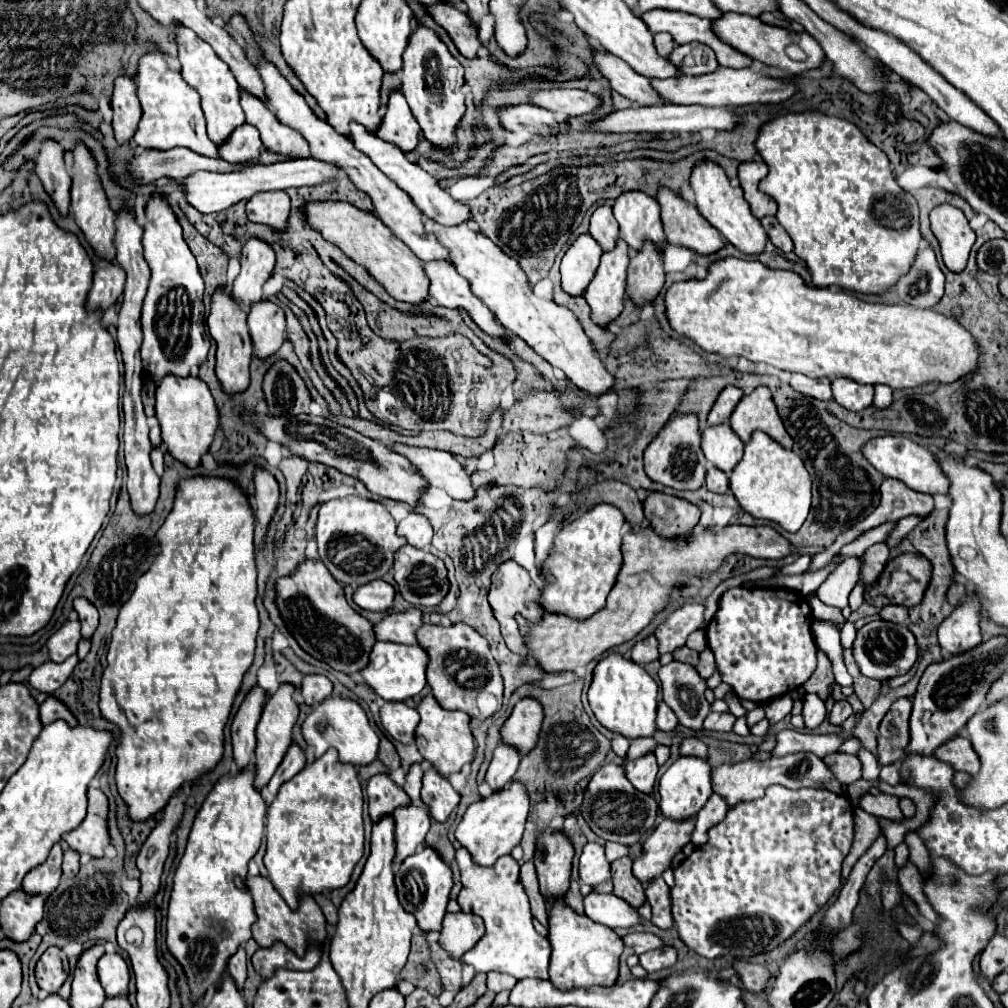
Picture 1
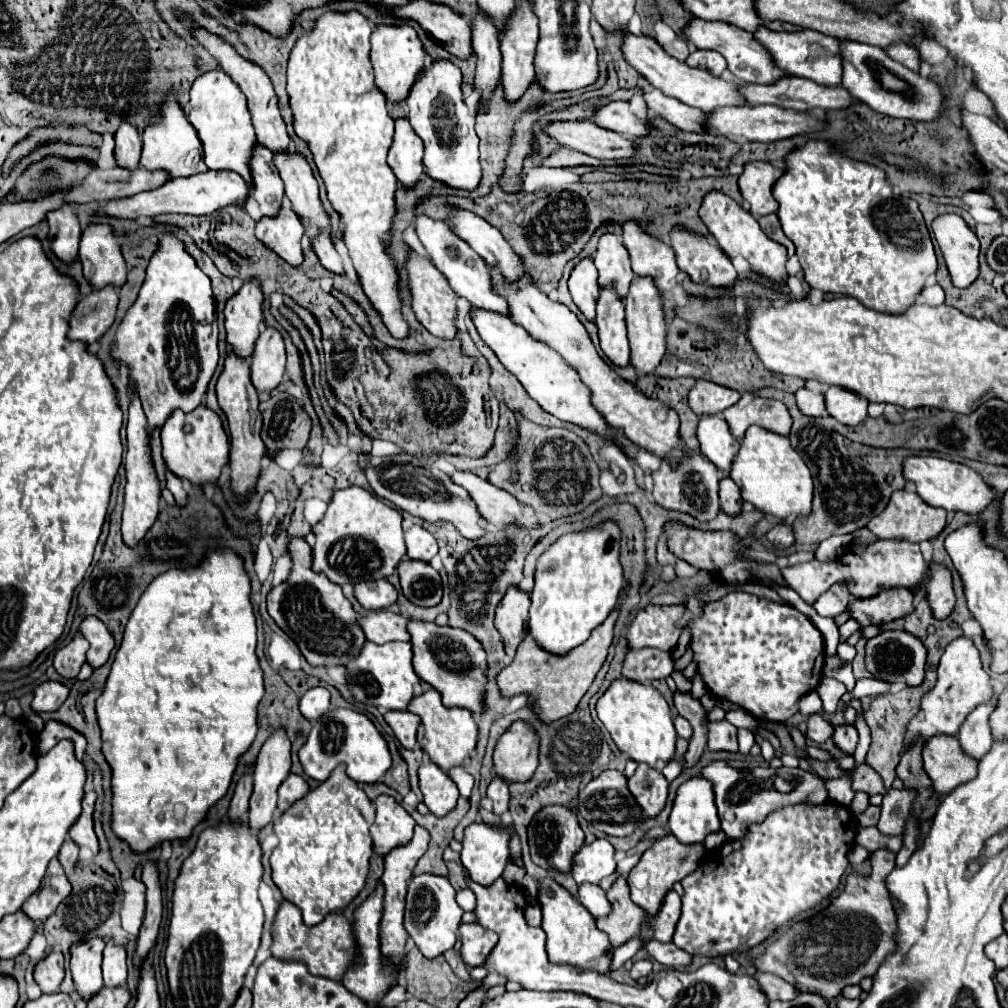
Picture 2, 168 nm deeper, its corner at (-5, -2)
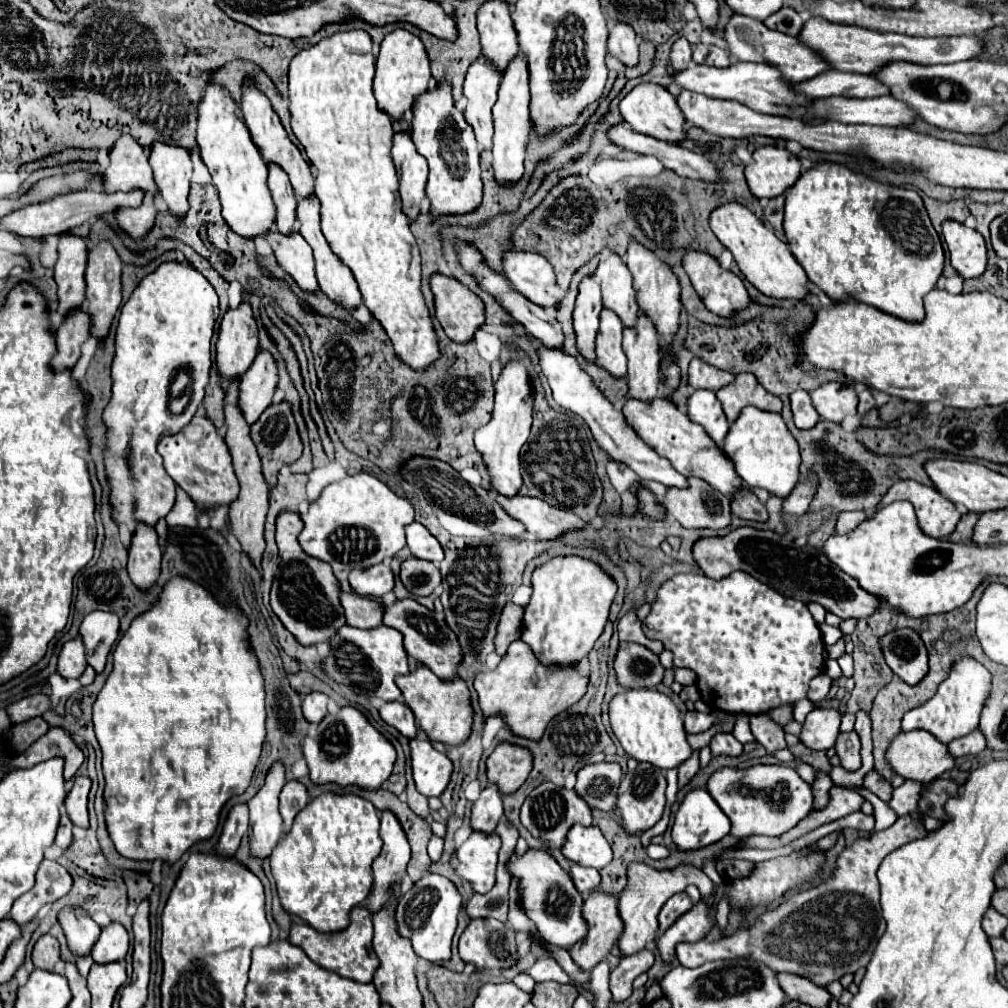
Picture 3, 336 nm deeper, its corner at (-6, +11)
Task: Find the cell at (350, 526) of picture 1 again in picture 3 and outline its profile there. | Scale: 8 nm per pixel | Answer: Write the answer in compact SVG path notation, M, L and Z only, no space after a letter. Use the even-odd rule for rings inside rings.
M358 473L326 485L320 497L310 503L310 509L300 513L300 519L304 523L298 535L302 549L310 557L332 565L334 571L352 571L382 563L406 545L404 527L414 521L414 507L376 477Z

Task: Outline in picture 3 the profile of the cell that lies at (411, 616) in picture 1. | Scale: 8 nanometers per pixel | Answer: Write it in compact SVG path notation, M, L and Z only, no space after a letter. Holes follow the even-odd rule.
M340 593L344 617L350 627L372 629L382 625L382 603L356 593Z

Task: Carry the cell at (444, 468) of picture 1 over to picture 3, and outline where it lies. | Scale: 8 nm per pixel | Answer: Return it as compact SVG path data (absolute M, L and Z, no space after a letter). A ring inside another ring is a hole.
M516 495L514 499L498 499L504 511L526 525L528 533L544 539L556 539L568 531L582 531L586 523L572 511L550 507L546 501L536 497Z

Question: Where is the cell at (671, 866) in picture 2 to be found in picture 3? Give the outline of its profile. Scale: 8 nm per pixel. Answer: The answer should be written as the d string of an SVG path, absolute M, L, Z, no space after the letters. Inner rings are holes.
M632 863L630 865L630 891L624 891L618 899L618 915L624 923L624 929L616 941L622 957L634 955L642 951L644 947L650 947L652 941L658 935L658 911L662 905L688 885L696 885L702 901L706 907L714 907L714 883L706 877L706 873L698 871L696 867L676 867L674 871L656 871L644 863Z

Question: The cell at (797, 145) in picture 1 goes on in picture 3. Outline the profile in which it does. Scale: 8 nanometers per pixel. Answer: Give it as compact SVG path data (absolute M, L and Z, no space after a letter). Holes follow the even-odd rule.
M818 163L810 171L802 173L792 189L788 189L784 231L794 259L802 265L808 279L832 301L846 301L852 297L902 321L924 321L926 313L922 299L936 287L936 281L942 275L944 251L916 191L872 181L842 165Z

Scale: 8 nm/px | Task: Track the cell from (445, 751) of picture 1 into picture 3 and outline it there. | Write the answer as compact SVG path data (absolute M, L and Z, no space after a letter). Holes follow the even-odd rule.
M418 667L410 675L398 675L396 685L404 695L404 703L412 709L420 727L430 735L432 741L440 741L444 745L462 743L466 735L470 735L472 723L472 707L470 707L470 691L464 679L440 679L428 667Z

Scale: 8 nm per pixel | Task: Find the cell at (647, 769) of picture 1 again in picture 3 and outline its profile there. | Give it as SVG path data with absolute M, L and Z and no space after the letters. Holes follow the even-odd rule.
M638 763L638 767L622 777L622 783L618 787L618 815L620 815L620 827L626 835L638 835L654 827L666 805L666 777L658 767L648 767L648 763Z

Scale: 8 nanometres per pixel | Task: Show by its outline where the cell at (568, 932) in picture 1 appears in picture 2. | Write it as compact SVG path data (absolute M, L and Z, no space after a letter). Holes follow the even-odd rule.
M547 878L539 882L539 904L543 910L541 928L547 934L547 954L553 964L569 964L579 970L593 970L599 974L611 972L613 946L609 944L609 936L597 928L595 918L585 912L585 908L581 908L577 898Z

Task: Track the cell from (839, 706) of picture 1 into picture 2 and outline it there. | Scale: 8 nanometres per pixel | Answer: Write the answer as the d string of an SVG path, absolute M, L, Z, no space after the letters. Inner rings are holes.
M841 724L841 726L835 726L835 732L833 732L833 740L835 744L847 752L847 754L853 754L855 746L857 746L857 730L849 724Z

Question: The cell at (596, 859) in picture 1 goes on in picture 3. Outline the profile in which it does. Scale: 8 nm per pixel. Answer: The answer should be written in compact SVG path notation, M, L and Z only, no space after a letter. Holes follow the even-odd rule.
M572 825L562 845L562 855L572 863L602 869L610 863L612 849L596 825Z

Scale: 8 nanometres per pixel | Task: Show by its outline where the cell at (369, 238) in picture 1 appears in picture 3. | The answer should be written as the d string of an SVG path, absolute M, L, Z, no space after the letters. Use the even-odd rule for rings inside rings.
M440 273L432 275L430 287L436 297L436 319L444 333L456 343L470 343L484 323L482 299L460 281Z

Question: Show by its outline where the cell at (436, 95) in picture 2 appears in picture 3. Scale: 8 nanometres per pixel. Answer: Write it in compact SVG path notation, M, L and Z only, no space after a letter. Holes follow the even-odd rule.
M438 85L434 91L426 91L418 103L414 103L412 141L416 151L426 157L430 167L426 197L430 199L430 213L438 215L464 215L472 213L482 203L482 179L480 179L480 151L474 139L474 131L464 121L464 115L454 107L450 85Z

